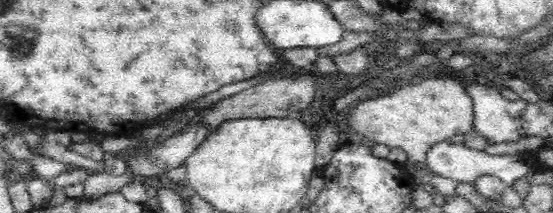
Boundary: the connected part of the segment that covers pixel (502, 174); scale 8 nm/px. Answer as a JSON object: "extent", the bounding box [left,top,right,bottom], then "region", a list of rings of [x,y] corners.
{"extent":[426,141,531,186],"region":[[[437,141],[428,150],[426,164],[430,169],[442,177],[454,179],[456,183],[471,185],[482,175],[495,175],[506,186],[511,186],[517,179],[528,175],[531,171],[530,164],[521,154],[492,155],[486,150],[474,150],[463,144],[450,143],[450,141]]]}

